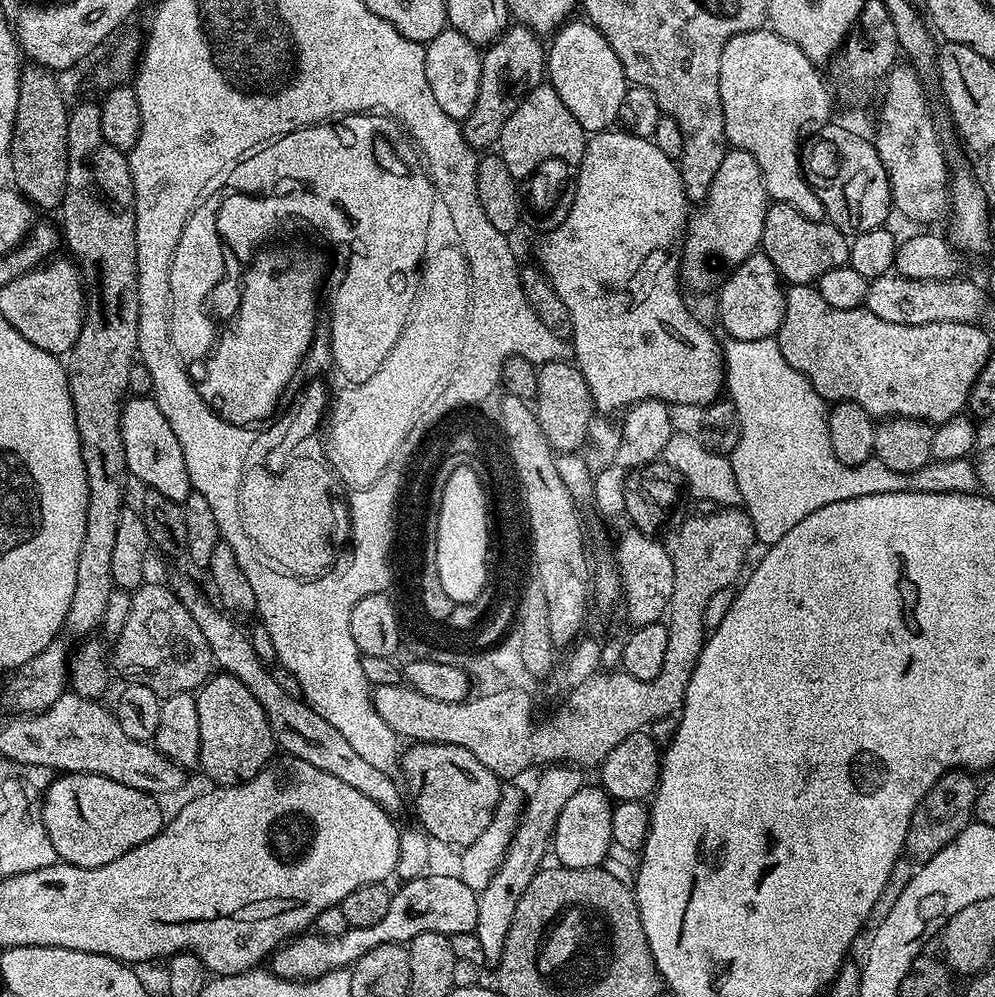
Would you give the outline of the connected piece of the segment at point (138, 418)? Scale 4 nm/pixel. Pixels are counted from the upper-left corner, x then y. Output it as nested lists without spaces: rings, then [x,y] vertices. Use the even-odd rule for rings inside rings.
[[[136,394],[125,399],[122,405],[122,442],[126,446],[126,466],[128,475],[133,481],[141,480],[145,489],[166,494],[174,502],[183,504],[184,499],[193,492],[190,474],[186,474],[186,458],[182,458],[182,446],[178,446],[178,438],[174,438],[174,430],[170,430],[170,422],[162,415],[162,410],[147,395]]]

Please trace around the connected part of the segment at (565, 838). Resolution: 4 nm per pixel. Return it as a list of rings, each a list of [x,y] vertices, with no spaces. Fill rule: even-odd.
[[[585,786],[566,802],[558,814],[556,829],[552,831],[551,851],[566,868],[598,868],[613,851],[612,810],[614,804],[607,792],[599,786]]]

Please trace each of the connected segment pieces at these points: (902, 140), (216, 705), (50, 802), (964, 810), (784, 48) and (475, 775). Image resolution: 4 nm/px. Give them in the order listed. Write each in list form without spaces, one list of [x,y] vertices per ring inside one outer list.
[[[893,67],[886,77],[884,88],[884,105],[880,108],[880,121],[876,124],[874,143],[878,150],[878,158],[882,158],[882,166],[886,166],[886,174],[892,191],[892,206],[908,220],[920,224],[916,226],[932,226],[950,212],[950,175],[948,176],[948,156],[944,153],[944,144],[940,141],[940,128],[932,117],[932,104],[928,101],[928,92],[920,81],[921,73],[915,67]]]
[[[227,674],[216,675],[205,680],[195,693],[200,731],[200,768],[213,780],[213,785],[245,784],[273,759],[272,731],[254,694],[250,694],[250,690],[246,690],[238,678]]]
[[[65,772],[57,775],[44,792],[44,825],[46,834],[50,834],[50,842],[54,842],[56,855],[63,863],[97,868],[122,858],[122,854],[134,850],[134,846],[142,846],[160,833],[166,823],[166,815],[160,809],[160,804],[161,801],[150,793],[134,790],[134,786],[122,786],[122,782],[114,782],[105,776]]]
[[[957,770],[947,772],[942,778],[938,778],[938,782],[934,782],[934,786],[930,786],[922,802],[918,802],[908,823],[904,846],[913,861],[923,862],[934,858],[938,850],[954,842],[958,834],[962,834],[962,830],[966,830],[968,825],[973,823],[978,791],[976,779],[977,777],[967,770]]]
[[[767,27],[756,28],[753,32],[743,32],[730,38],[730,42],[726,42],[722,50],[720,97],[729,145],[749,152],[754,162],[758,162],[758,170],[762,170],[768,195],[775,203],[794,206],[798,214],[811,220],[824,220],[825,214],[818,194],[814,194],[814,190],[806,182],[804,169],[800,167],[800,131],[819,126],[831,117],[828,115],[832,112],[834,96],[829,85],[828,88],[824,85],[820,72],[821,69],[810,58],[806,58],[806,54],[802,54],[802,50],[794,46],[794,42],[786,42],[786,38]]]
[[[413,743],[408,753],[402,756],[403,779],[411,785],[412,801],[416,803],[416,816],[420,819],[419,827],[437,844],[453,844],[456,850],[463,850],[468,844],[481,837],[482,830],[490,824],[494,816],[495,808],[498,806],[501,777],[496,776],[470,750],[453,744],[422,744]]]

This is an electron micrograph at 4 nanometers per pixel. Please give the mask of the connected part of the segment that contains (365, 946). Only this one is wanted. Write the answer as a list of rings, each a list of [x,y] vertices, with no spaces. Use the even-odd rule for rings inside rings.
[[[423,874],[403,881],[401,888],[397,887],[392,893],[390,910],[386,910],[382,922],[374,922],[374,926],[348,927],[337,936],[301,934],[287,944],[281,944],[270,957],[271,972],[282,979],[312,980],[336,968],[348,968],[355,964],[358,958],[362,958],[362,954],[374,950],[374,946],[407,942],[418,934],[427,932],[443,932],[449,938],[457,934],[475,933],[478,922],[478,893],[466,886],[456,874],[430,875]]]

